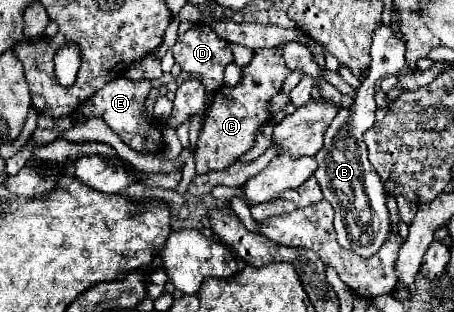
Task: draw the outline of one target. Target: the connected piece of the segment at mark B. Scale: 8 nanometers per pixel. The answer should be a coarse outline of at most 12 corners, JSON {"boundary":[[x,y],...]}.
{"boundary":[[372,82],[340,108],[314,156],[340,246],[370,258],[390,230],[362,134]]}

